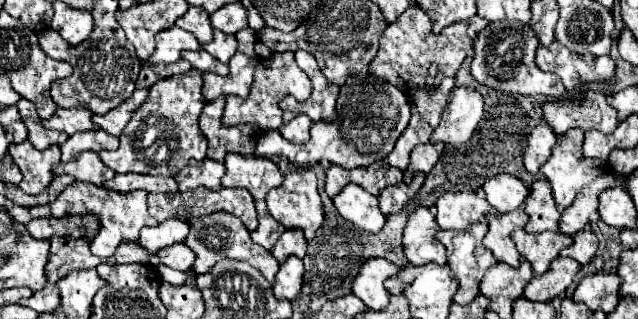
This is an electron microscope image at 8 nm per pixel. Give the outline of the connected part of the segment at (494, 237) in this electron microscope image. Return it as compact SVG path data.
M524 209L512 211L512 213L498 213L498 215L486 215L488 219L488 233L484 237L484 245L494 253L498 261L508 263L510 267L518 269L520 255L516 251L514 241L510 239L510 233L518 227L524 227L528 223L528 215Z

